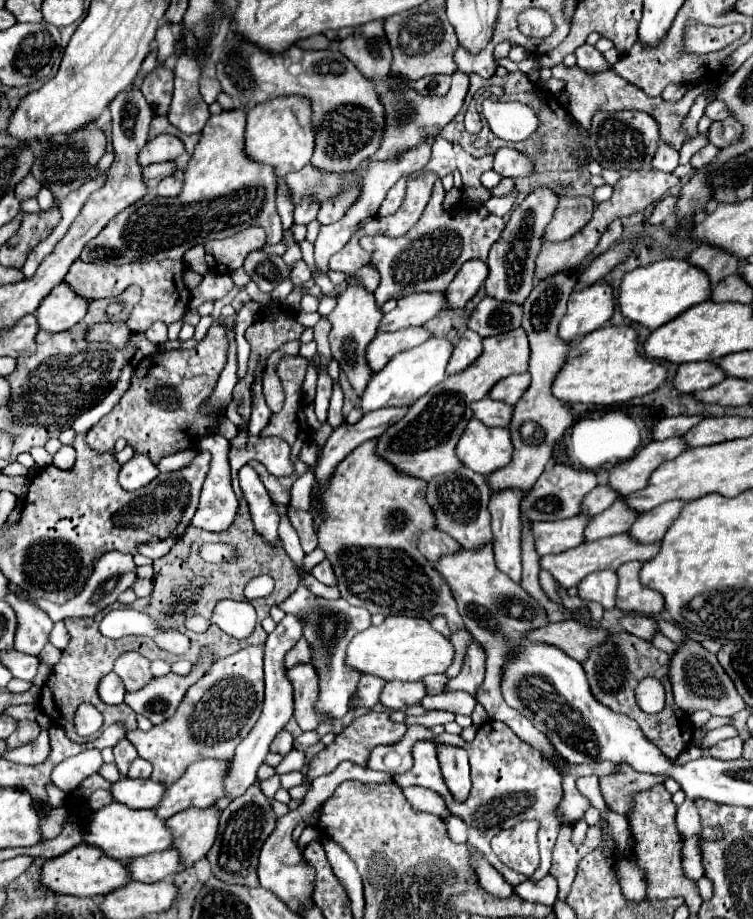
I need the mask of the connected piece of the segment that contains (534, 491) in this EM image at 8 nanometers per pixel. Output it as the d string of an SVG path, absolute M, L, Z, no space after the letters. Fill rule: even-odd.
M554 464L550 470L544 470L538 482L524 492L520 502L520 514L528 518L530 522L542 522L542 520L560 520L560 518L572 518L580 512L582 498L598 486L596 474L586 470L576 470L566 464Z

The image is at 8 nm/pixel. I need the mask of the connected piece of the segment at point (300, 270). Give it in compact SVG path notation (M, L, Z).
M300 260L300 262L296 262L296 265L290 272L289 277L295 286L300 286L301 284L310 280L312 275L307 265L304 264L304 261Z

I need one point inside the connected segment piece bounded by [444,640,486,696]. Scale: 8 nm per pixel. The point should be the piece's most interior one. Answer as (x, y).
(470, 677)

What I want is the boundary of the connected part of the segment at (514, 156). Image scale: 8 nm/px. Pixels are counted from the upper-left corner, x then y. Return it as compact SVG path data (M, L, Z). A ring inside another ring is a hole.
M500 148L494 154L494 170L500 176L510 176L510 178L530 176L532 174L532 162L526 156L522 156L518 150Z

